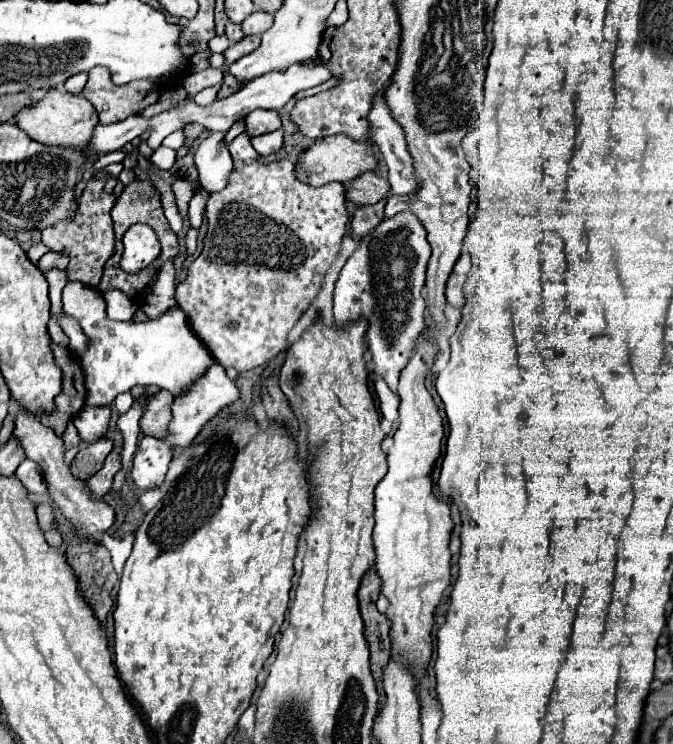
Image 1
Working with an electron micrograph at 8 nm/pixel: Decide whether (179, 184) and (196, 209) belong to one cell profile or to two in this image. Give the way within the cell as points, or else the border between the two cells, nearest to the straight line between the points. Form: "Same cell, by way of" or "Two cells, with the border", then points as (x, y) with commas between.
Two cells, with the border (186, 217), (189, 203), (193, 198), (196, 189)

